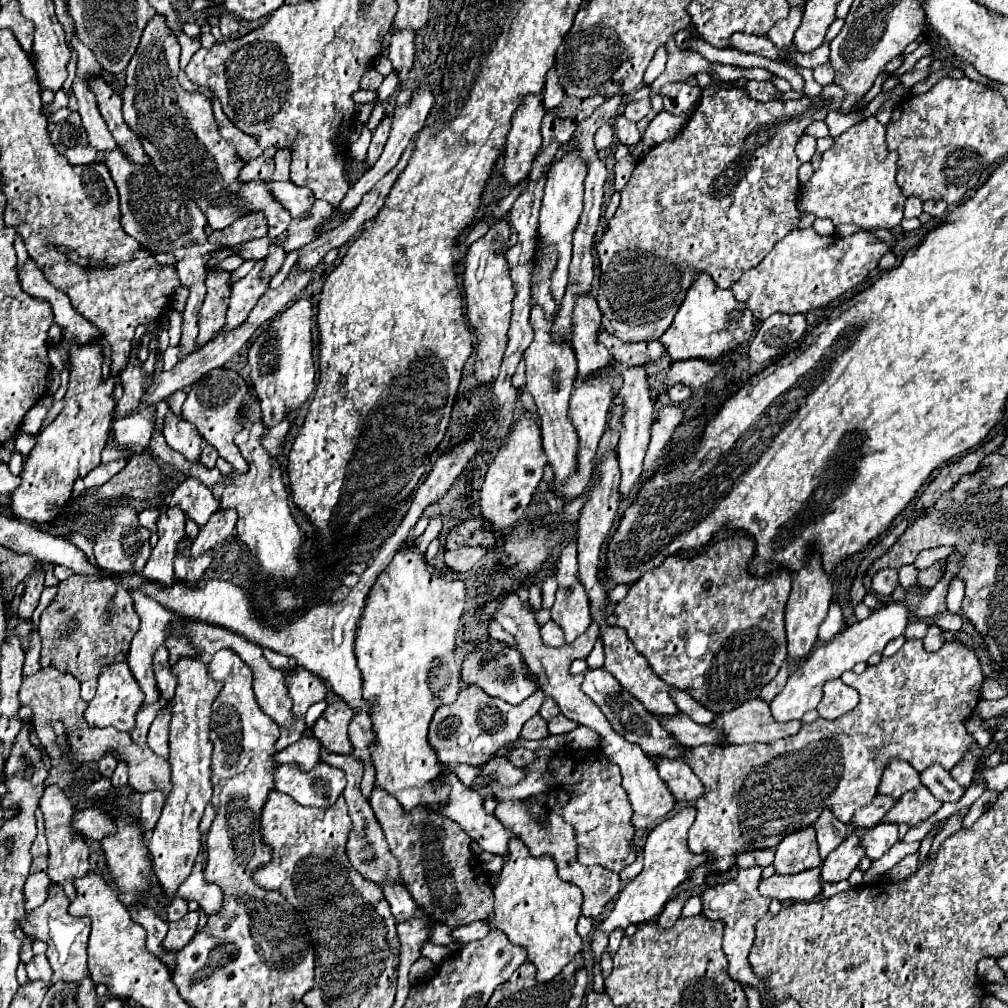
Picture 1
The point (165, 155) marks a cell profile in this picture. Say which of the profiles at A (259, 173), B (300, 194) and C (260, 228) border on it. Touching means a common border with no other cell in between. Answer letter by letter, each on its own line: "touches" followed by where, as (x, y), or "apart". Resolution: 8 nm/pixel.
A: touches (248, 181)
B: touches (277, 201)
C: touches (265, 218)

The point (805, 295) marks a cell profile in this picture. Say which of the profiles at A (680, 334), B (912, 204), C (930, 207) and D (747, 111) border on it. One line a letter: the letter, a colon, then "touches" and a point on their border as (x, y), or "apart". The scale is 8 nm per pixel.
A: touches (744, 305)
B: apart
C: apart
D: touches (762, 259)

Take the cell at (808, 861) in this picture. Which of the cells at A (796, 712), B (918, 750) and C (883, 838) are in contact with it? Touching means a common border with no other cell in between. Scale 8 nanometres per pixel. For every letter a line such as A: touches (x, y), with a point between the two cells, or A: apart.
A: apart
B: touches (798, 829)
C: apart

